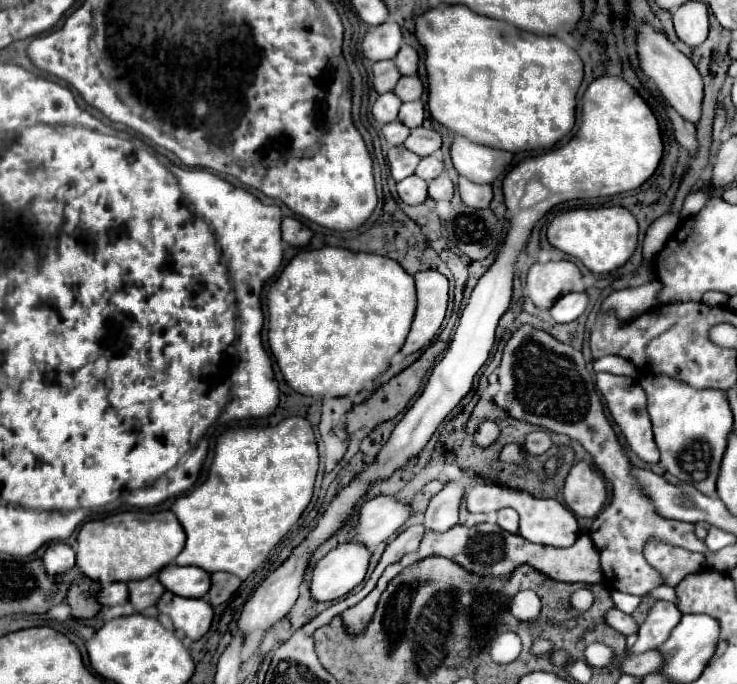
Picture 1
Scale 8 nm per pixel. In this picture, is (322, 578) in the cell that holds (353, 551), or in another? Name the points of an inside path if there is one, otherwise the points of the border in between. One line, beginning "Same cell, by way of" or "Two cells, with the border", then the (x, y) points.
Same cell, by way of (337, 567)

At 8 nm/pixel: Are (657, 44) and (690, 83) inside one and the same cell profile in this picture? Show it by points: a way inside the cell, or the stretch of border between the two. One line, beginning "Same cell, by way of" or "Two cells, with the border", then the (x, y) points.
Same cell, by way of (674, 63)

